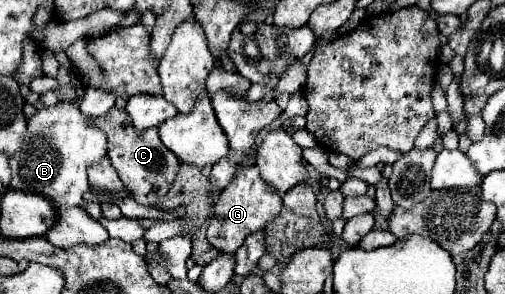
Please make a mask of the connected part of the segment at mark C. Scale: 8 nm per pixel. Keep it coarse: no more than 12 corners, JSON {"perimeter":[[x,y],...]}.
{"perimeter":[[112,108],[90,118],[138,204],[154,208],[180,160],[158,130],[134,134]]}

